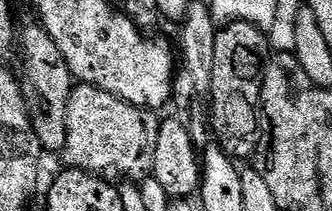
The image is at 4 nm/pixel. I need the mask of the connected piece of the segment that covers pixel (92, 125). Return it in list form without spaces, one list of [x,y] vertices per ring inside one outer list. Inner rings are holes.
[[[77,84],[70,95],[66,115],[64,165],[116,179],[132,179],[137,173],[147,178],[154,167],[161,118],[155,112],[139,109],[93,85]]]

